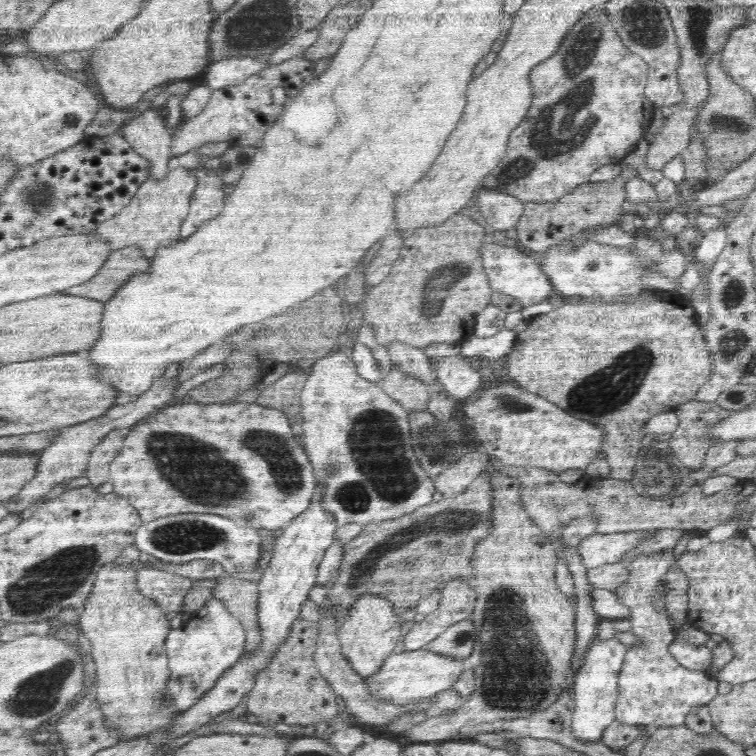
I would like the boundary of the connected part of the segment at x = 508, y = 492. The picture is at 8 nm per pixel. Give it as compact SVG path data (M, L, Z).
M492 460L488 462L484 473L494 486L496 502L494 502L494 530L492 534L476 544L473 552L473 578L477 591L476 604L472 612L476 641L472 654L467 662L476 677L476 688L466 702L456 710L440 716L430 717L406 732L406 737L413 744L461 740L468 737L480 724L503 722L510 719L532 716L550 708L558 696L552 694L556 688L562 688L558 680L562 672L558 672L558 660L572 660L576 646L576 609L573 599L565 595L555 581L555 570L558 560L557 545L554 538L546 536L532 520L528 520L526 512L520 506L520 482L508 480L508 476L496 472Z

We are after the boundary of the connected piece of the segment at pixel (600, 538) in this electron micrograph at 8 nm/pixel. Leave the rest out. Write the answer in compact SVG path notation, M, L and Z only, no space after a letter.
M648 531L594 533L584 538L577 547L581 558L580 564L593 569L602 565L621 563L621 559L646 538L650 538Z

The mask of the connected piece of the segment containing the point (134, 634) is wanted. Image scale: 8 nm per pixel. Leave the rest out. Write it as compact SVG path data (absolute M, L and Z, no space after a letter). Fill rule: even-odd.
M141 562L134 565L116 565L109 563L98 571L96 584L84 607L80 610L80 633L84 634L91 644L89 659L96 664L96 681L94 683L94 697L100 703L100 709L104 713L104 723L110 727L116 727L119 741L132 740L143 737L153 730L168 728L180 710L175 706L160 704L165 698L165 684L170 678L169 660L166 654L165 641L171 632L171 621L168 620L162 609L150 598L142 596L136 586L137 572L142 570Z

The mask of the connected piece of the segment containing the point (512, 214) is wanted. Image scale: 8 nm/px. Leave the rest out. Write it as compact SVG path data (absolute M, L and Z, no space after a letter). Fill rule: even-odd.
M482 190L475 201L476 208L484 216L489 231L515 228L524 210L524 203L521 200L498 190Z

